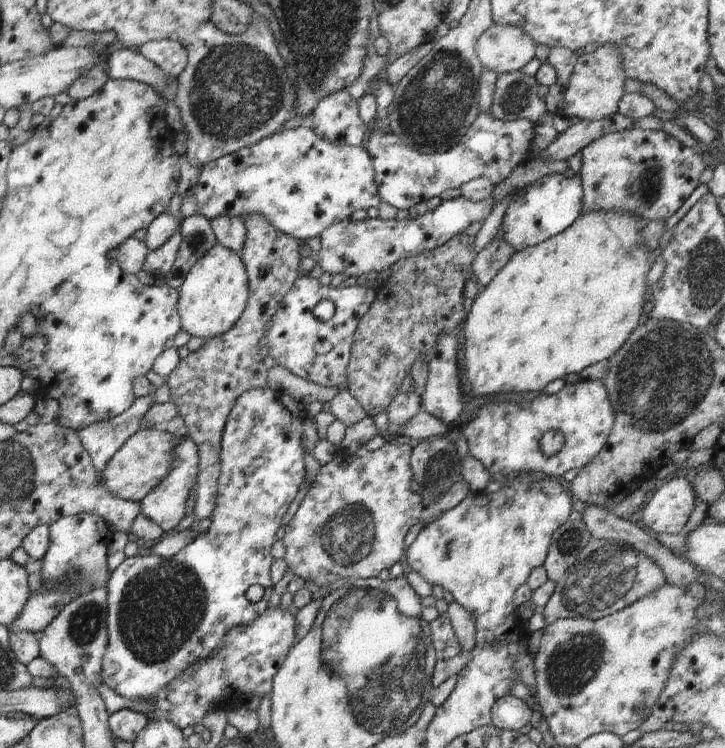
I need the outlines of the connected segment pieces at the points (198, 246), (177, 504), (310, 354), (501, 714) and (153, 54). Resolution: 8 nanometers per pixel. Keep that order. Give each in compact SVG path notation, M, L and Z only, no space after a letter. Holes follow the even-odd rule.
M204 215L185 217L178 232L183 239L175 263L164 276L165 284L177 291L192 266L217 243L211 222Z
M188 436L175 438L176 448L174 452L173 467L171 473L159 482L159 485L146 495L139 503L141 504L141 512L145 517L150 518L163 531L173 530L178 523L186 516L186 500L190 490L194 488L197 482L197 474L199 471L198 447L195 442Z
M310 275L297 278L295 285L287 292L285 304L280 306L276 314L272 317L272 327L267 331L266 339L270 347L269 355L274 358L278 365L284 366L292 374L303 378L305 381L323 386L336 387L346 390L347 386L347 366L351 357L351 346L354 340L356 329L360 319L368 312L372 301L376 296L376 288L360 287L357 284L335 288L331 285L322 286L317 278L311 278ZM320 300L330 300L335 306L335 313L329 321L318 321L312 310Z
M514 695L499 698L491 708L491 722L499 729L518 731L530 724L532 709Z
M172 39L150 40L136 51L163 70L166 77L177 78L187 65L187 50Z

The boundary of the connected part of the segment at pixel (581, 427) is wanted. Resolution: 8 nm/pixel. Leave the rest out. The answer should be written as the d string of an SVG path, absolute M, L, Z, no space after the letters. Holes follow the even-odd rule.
M580 379L566 383L555 394L538 393L533 400L524 402L490 402L480 408L478 415L468 422L463 434L467 440L470 455L482 462L493 478L508 478L520 474L568 478L584 468L604 448L613 427L615 416L609 401L607 388L600 381ZM548 430L559 430L565 438L562 450L553 457L547 457L540 450L540 437Z

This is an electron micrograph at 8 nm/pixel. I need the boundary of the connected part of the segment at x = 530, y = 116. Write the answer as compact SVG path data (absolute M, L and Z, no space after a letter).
M523 71L500 73L495 82L495 91L489 112L494 118L501 121L516 121L526 119L536 126L543 124L540 120L549 114L544 99L538 97L536 88L539 84L534 77L524 74Z

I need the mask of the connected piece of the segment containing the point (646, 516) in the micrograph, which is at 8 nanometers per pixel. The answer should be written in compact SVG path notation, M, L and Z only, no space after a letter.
M683 477L662 484L642 506L641 525L656 534L685 532L686 522L695 508L696 495L691 482Z

